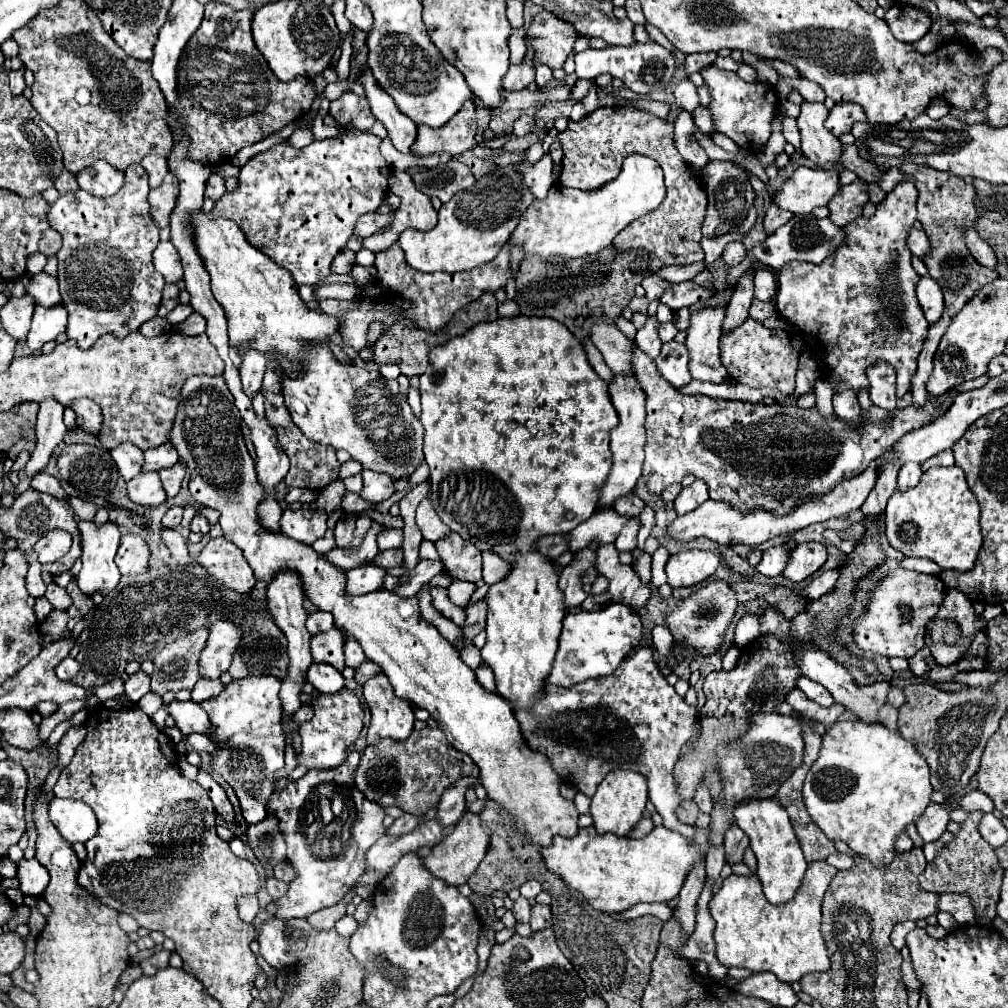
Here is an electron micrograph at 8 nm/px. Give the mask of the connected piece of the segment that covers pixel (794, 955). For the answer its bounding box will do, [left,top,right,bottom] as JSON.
[708,862,838,982]

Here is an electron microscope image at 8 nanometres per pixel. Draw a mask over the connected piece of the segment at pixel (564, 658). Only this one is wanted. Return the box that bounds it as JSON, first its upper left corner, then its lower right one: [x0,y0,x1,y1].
[546,602,642,688]

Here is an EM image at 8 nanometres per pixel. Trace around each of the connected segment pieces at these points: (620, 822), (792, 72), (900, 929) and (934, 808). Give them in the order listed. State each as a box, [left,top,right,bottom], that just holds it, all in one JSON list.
[[590,770,648,836],[772,60,800,78],[892,922,916,950],[918,802,950,842]]

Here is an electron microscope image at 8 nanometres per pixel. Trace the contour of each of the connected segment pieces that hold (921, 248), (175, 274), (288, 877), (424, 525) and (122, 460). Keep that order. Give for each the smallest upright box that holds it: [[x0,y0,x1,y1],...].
[[906,228,930,258],[154,242,182,282],[274,862,296,884],[416,498,448,542],[110,444,142,482]]

